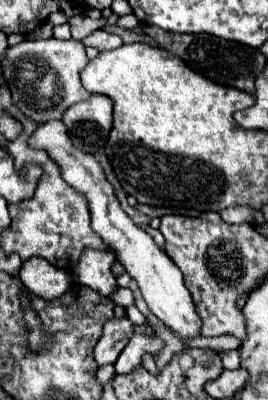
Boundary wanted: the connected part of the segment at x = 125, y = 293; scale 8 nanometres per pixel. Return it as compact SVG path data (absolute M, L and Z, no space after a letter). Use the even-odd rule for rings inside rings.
M123 287L117 289L117 293L113 295L113 301L115 301L117 305L121 305L121 307L131 307L131 305L135 305L135 297L133 297L131 289L123 289Z

